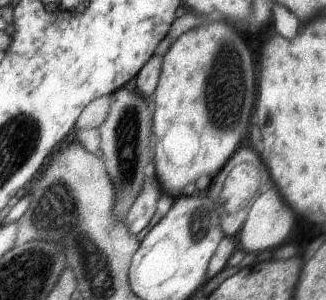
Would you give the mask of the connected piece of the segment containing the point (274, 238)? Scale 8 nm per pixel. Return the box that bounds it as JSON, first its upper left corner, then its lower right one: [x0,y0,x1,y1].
[236,186,294,257]

